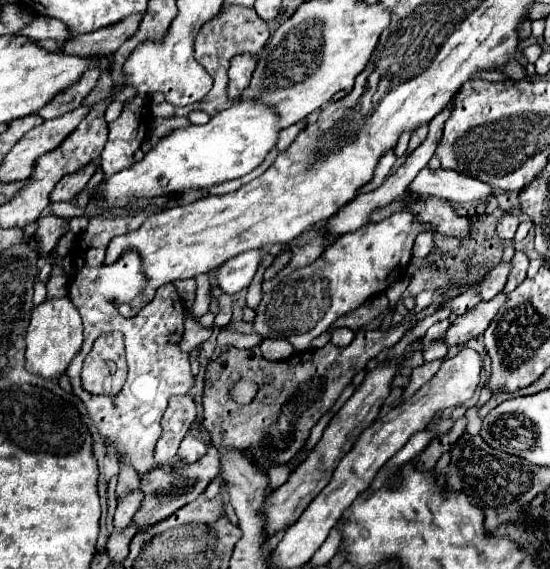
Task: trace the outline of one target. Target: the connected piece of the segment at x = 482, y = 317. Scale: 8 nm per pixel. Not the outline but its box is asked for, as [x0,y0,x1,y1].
[443,292,505,346]

